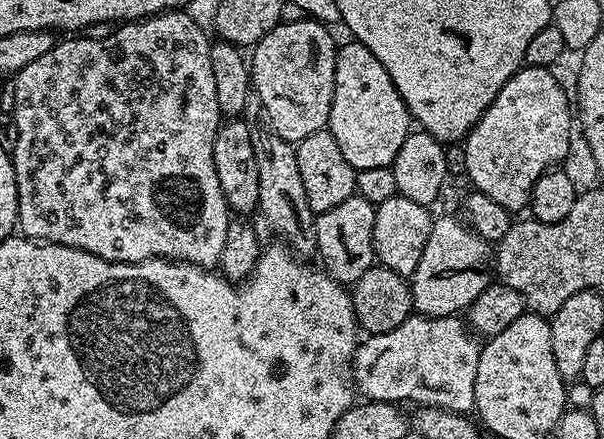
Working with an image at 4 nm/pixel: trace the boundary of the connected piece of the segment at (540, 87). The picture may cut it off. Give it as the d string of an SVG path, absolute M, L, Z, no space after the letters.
M524 64L501 87L497 99L483 112L474 129L462 142L463 165L467 168L467 177L480 193L489 195L489 199L501 203L501 207L512 211L526 210L531 203L531 192L548 171L562 166L567 152L571 149L571 125L573 129L573 105L567 102L567 93L563 85L551 74L550 68L542 65Z

